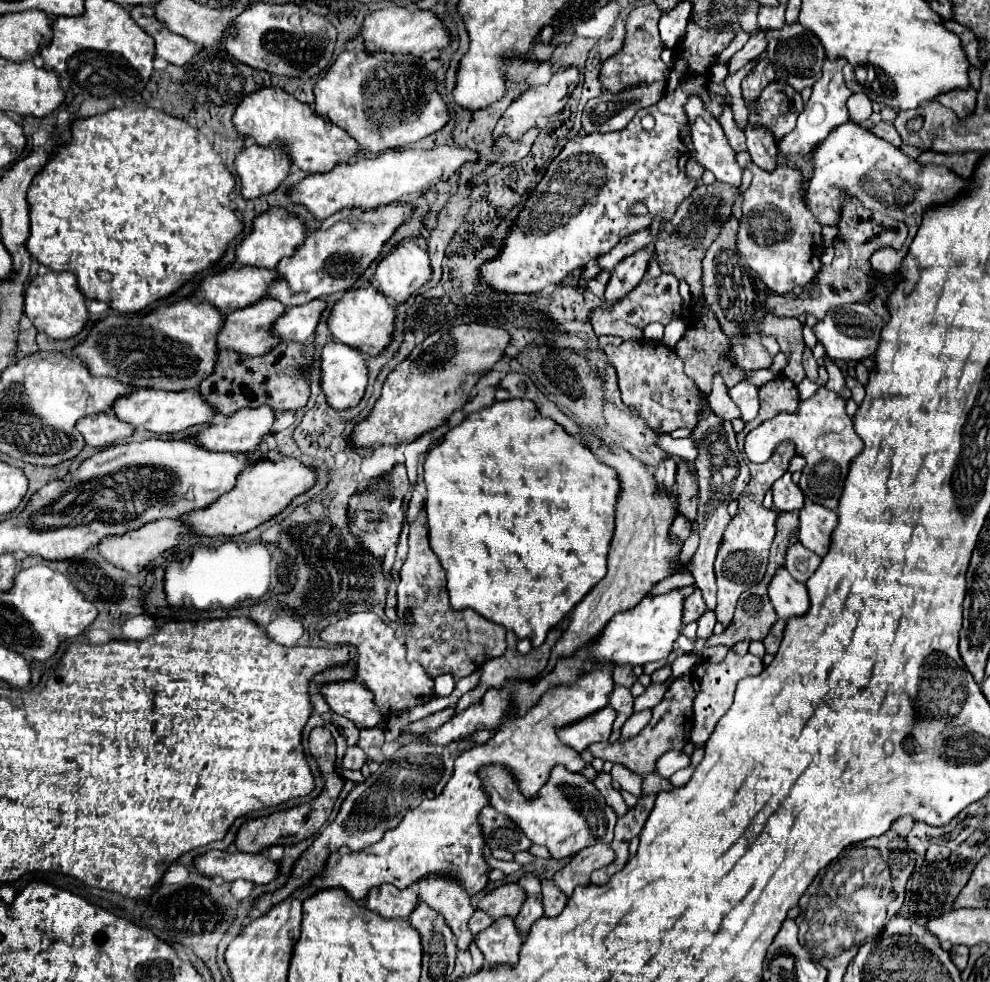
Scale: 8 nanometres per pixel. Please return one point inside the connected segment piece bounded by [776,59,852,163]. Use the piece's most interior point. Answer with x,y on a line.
826,109

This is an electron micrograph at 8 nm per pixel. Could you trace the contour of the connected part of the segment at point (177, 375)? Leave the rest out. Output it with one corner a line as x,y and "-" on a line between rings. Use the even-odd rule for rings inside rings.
190,299
172,305
160,305
140,315
108,315
92,325
86,339
80,341
72,353
82,359
94,377
112,377
136,389
162,389
184,391
196,389
216,365
216,331
222,327
224,317
210,303
194,303

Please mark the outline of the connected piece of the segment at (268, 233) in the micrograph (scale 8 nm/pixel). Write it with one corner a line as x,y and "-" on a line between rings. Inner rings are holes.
272,207
254,219
252,231
236,247
236,261
242,265
274,269
278,261
282,257
290,257
302,241
304,241
304,223
296,215
280,207

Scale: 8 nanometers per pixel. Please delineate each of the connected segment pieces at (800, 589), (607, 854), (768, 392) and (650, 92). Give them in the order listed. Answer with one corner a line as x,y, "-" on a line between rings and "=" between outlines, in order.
780,567
768,583
768,595
778,617
784,621
796,615
804,615
810,607
806,585
798,583
786,567
=
598,843
592,847
586,847
584,851
578,851
570,863
566,863
560,871
556,871
554,875
554,883
564,891
564,895
572,895
576,885
588,885
590,881
590,873
594,869
606,867
608,863
612,863
614,853
610,849
610,845
=
784,375
764,383
758,391
758,397
760,397
760,413
756,419
748,421
744,425
744,429
736,435
738,441
744,441
744,435
748,431
752,431
754,427
758,427
764,419
770,419
770,417
778,415
780,411
796,411
798,401
800,401
796,385
=
652,83
650,87
634,87
628,91
620,91
618,95
610,95
610,93
602,93
604,97
594,97
588,101
588,105
584,107
582,113
582,127
584,133
610,133
610,131
620,131
624,125
628,125
628,121
636,115
638,109
648,107
652,103
658,103
660,97
664,95
666,83

